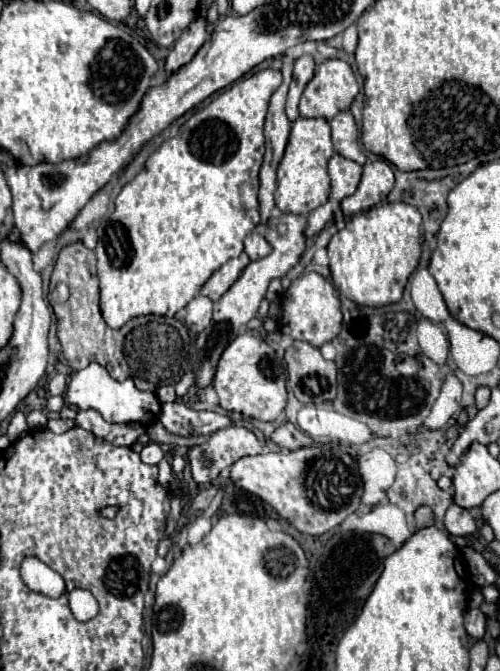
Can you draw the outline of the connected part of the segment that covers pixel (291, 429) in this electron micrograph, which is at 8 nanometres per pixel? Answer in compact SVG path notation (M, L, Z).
M286 422L286 424L280 424L270 440L282 448L288 448L288 450L296 450L296 448L302 448L302 446L308 446L312 442L312 438L308 438L304 432L300 432L292 422Z

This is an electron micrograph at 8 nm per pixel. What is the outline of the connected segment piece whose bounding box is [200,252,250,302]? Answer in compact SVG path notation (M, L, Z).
M242 252L242 260L240 258L232 258L228 260L222 268L218 268L210 278L208 282L202 286L200 294L210 298L212 302L218 302L218 298L222 298L222 294L238 280L238 276L242 274L242 270L246 268L246 264L250 262L250 258Z

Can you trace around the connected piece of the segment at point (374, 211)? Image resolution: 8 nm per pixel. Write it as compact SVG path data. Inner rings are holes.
M386 202L352 216L328 244L332 282L338 292L362 306L378 308L398 302L422 254L420 224L420 212L404 202Z

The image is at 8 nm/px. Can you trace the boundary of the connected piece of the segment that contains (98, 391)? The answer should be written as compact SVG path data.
M90 362L86 368L72 374L72 378L66 386L66 400L70 404L78 406L80 410L92 408L92 410L100 412L106 422L114 422L114 424L134 424L136 422L144 428L150 428L152 424L156 424L160 408L162 408L162 404L154 392L138 390L134 386L132 378L126 378L124 382L110 378L108 370L104 366L100 366L98 362Z

